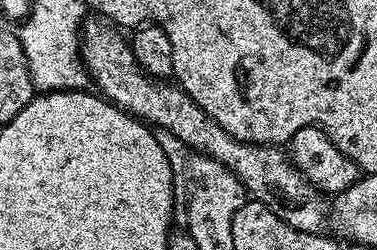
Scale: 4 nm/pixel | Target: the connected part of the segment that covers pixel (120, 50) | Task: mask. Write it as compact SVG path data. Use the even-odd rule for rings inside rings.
M86 19L83 24L81 59L92 83L98 84L100 95L130 116L162 128L185 144L186 149L215 158L245 187L252 199L265 204L283 222L300 232L320 233L327 224L327 200L311 181L306 180L293 161L280 147L272 144L245 144L236 140L219 122L215 122L176 83L148 76L133 53L133 45L120 27L100 19ZM101 23L101 24L100 24ZM125 35L125 36L124 36Z

